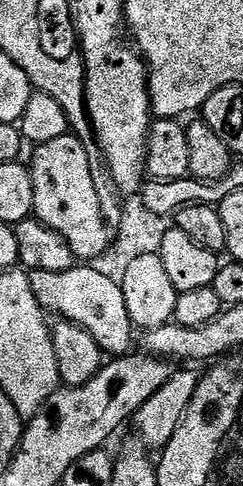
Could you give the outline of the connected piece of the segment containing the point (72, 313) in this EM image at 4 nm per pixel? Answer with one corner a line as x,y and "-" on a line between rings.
77,263
66,271
38,271
28,273
34,299
38,299
45,314
73,321
78,327
94,335
94,343
105,355
124,355
133,348
134,326
130,311
126,311
126,295
122,295
119,280
88,263

